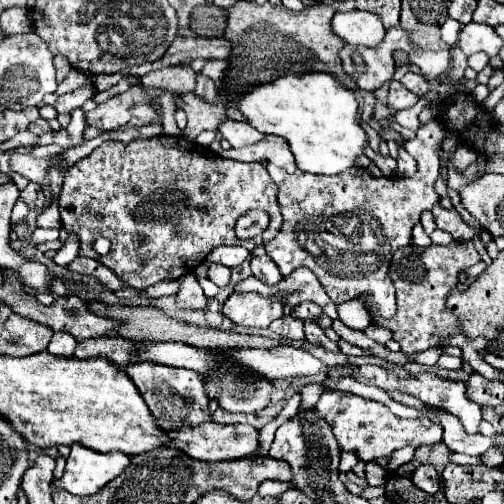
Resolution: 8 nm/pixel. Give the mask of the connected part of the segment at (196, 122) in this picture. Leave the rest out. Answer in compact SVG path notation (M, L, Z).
M183 94L177 98L177 108L181 108L187 114L187 126L183 130L183 137L189 142L195 142L195 138L203 130L215 130L219 122L225 122L225 106L221 98L217 98L215 104L207 104L205 100L197 98L195 94Z

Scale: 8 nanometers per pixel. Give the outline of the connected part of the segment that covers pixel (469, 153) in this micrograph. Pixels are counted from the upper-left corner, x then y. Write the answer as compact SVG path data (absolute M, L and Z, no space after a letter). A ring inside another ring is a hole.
M459 145L454 153L453 164L459 172L463 172L468 165L477 159L473 149L467 145Z

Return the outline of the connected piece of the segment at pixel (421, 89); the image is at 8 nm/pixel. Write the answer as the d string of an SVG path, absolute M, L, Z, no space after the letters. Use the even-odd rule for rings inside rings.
M407 72L403 78L401 78L401 84L405 86L405 88L409 88L411 92L415 92L417 96L423 96L423 94L427 94L429 92L429 82L423 78L423 76L419 76L419 74L413 74L413 72Z

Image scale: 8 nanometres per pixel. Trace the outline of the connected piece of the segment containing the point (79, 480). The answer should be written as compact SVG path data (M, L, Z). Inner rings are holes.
M79 444L71 446L65 472L59 480L51 482L53 490L67 490L69 494L97 494L105 484L115 480L127 466L131 458L123 452L99 454L87 450Z

